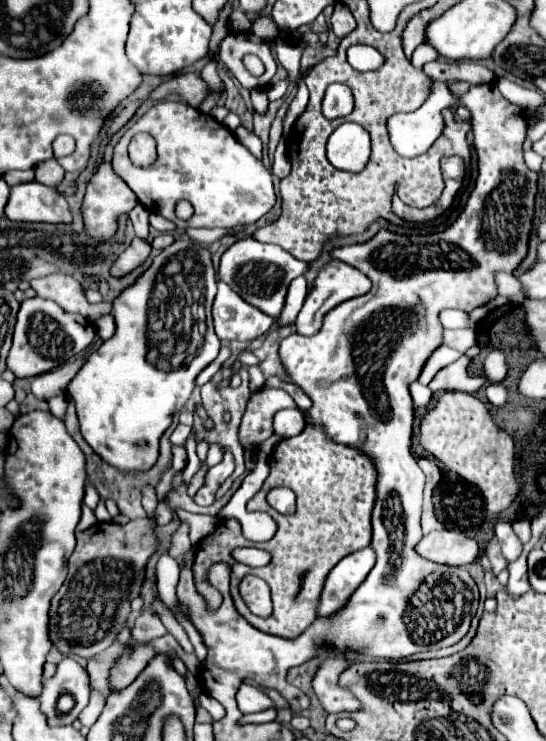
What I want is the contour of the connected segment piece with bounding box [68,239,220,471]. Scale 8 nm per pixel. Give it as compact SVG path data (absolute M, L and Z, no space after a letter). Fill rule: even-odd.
M176 239L152 259L150 267L136 279L132 287L126 287L114 299L114 337L104 341L88 355L86 363L68 385L68 391L76 403L82 437L88 441L94 453L102 457L102 461L122 471L146 471L154 465L158 457L158 441L160 435L170 427L170 417L190 399L198 373L218 357L220 339L214 333L210 315L214 295L216 271L212 267L208 245L190 239ZM170 293L176 295L176 303L168 303Z

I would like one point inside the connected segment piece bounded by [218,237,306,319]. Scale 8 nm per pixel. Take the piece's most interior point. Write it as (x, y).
(259, 273)

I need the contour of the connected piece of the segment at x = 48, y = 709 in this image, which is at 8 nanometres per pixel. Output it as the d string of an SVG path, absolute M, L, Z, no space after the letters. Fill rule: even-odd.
M64 657L58 667L56 673L50 679L42 681L42 695L40 695L40 703L42 703L42 711L48 717L48 723L52 725L68 725L72 723L80 711L88 705L88 691L90 691L90 677L88 671L74 659L74 657ZM62 693L70 693L74 697L74 707L68 713L58 713L56 711L56 701Z

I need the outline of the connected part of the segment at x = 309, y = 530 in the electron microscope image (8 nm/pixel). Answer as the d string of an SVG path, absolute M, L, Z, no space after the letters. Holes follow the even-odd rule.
M308 427L308 431L286 439L278 445L278 449L270 455L270 473L264 481L262 489L250 499L250 511L266 511L278 523L278 531L270 541L254 543L246 541L240 523L236 519L220 521L216 531L204 537L194 555L194 583L197 591L209 603L209 584L207 572L216 561L226 561L232 565L232 581L230 595L238 613L256 629L264 633L272 633L284 639L296 639L304 629L316 619L318 597L330 569L344 559L346 555L364 549L370 545L370 513L376 499L376 469L364 453L350 449L346 445L336 445L326 439L320 429ZM272 487L290 487L296 491L296 513L280 515L266 503L266 493ZM238 547L256 547L268 551L272 561L264 567L248 567L232 557L232 549ZM244 575L258 575L270 585L274 611L270 617L262 619L248 613L248 607L238 595L238 585Z

